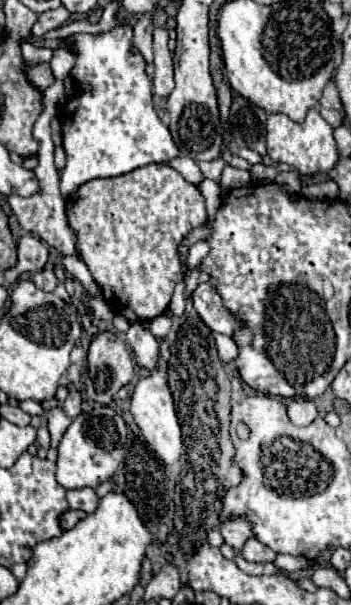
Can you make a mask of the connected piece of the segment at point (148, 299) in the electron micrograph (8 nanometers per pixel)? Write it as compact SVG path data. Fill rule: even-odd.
M153 163L119 177L83 183L77 193L67 197L67 219L69 227L77 233L77 255L87 265L111 311L127 317L131 323L143 323L163 315L169 307L173 287L183 279L179 247L191 229L207 221L207 211L205 197L195 185L187 183L167 163Z

